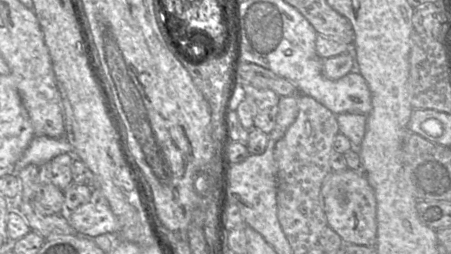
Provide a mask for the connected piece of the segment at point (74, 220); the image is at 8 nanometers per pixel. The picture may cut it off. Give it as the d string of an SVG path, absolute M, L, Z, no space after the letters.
M93 189L91 198L87 203L69 212L67 220L79 235L88 238L119 232L119 221L99 189Z

